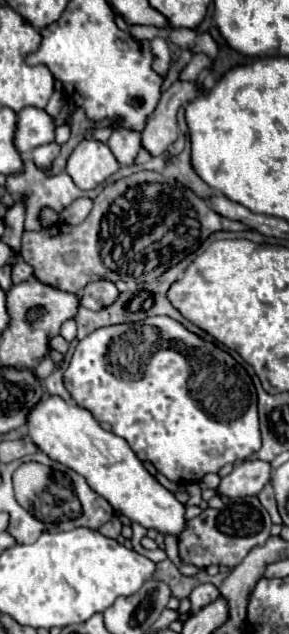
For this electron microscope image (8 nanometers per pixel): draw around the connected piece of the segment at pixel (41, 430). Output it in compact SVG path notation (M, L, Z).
M47 397L31 409L27 429L29 437L43 453L83 475L89 487L107 499L111 507L125 515L131 523L155 529L161 535L179 537L183 533L185 505L179 503L175 495L143 467L123 437L101 429L87 409L75 403L65 403L61 397Z

